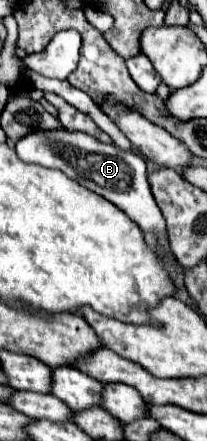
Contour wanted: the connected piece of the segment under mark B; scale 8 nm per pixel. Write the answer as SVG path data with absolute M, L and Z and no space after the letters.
M52 129L52 131L34 131L24 135L16 143L16 153L26 163L38 163L50 169L60 169L70 179L76 179L86 189L102 195L104 199L112 201L116 207L120 207L130 219L134 219L142 231L154 229L160 241L160 249L164 255L170 255L168 247L168 235L164 217L152 197L146 162L134 151L122 151L116 145L106 145L96 141L94 137L82 133L82 131L68 131L68 129Z

